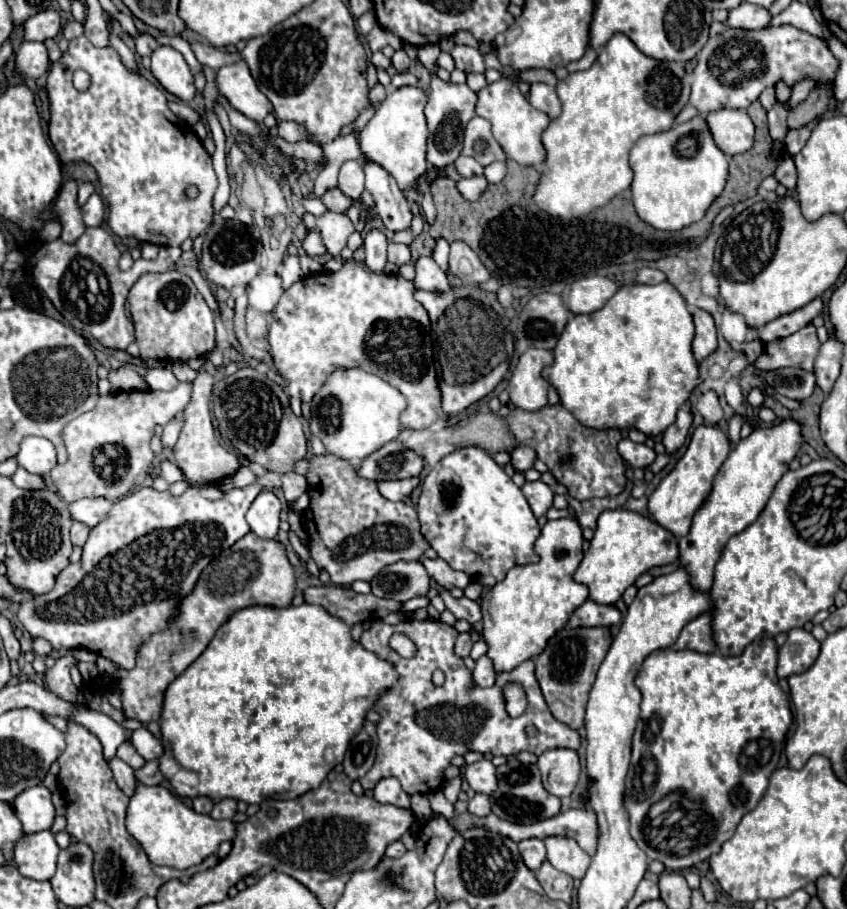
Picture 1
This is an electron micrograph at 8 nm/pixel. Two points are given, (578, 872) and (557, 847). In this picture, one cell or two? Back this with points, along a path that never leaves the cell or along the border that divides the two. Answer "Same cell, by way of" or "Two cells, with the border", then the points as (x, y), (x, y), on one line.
Same cell, by way of (561, 862)

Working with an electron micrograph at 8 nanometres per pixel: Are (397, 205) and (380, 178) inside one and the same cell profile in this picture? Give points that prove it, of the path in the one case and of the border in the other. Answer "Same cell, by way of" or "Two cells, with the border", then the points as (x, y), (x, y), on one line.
Same cell, by way of (386, 193)

